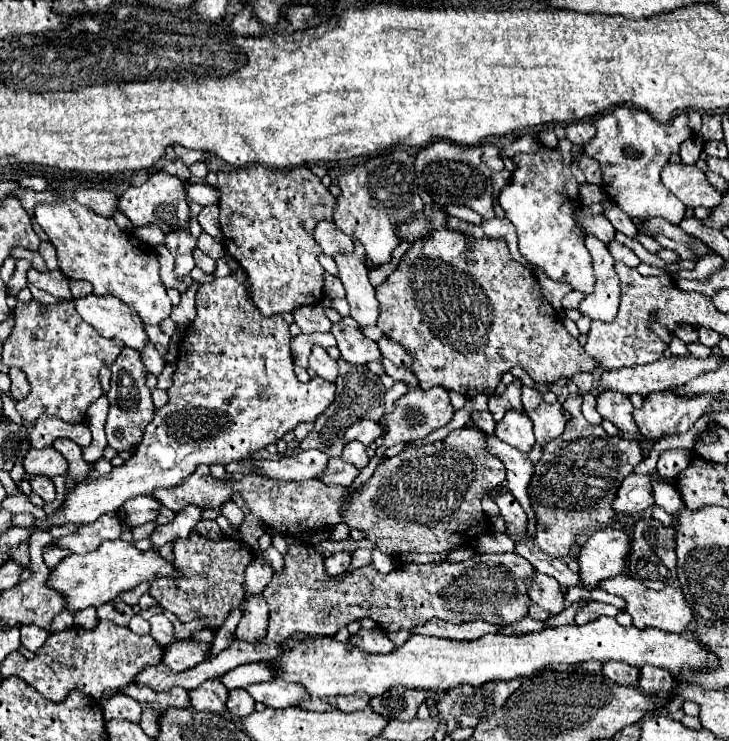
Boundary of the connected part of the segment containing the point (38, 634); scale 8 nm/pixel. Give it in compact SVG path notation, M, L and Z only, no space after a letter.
M28 625L28 627L22 627L20 629L20 643L28 649L28 651L38 651L42 645L44 645L44 641L48 639L48 631L44 631L44 629L36 629L36 625Z

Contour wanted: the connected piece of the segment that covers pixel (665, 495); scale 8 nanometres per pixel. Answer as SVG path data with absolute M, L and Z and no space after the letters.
M652 481L652 493L654 493L656 505L662 507L664 511L668 511L670 515L676 515L680 511L680 507L684 507L684 501L682 501L680 493L670 483Z

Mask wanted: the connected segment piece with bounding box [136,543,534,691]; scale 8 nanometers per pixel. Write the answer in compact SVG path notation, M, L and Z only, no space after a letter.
M290 545L288 553L284 555L284 569L274 573L272 581L262 593L269 607L268 629L264 639L256 643L234 639L232 645L220 651L216 657L210 657L180 673L174 673L168 665L158 663L144 669L144 673L136 677L136 683L154 691L168 691L174 685L190 691L238 665L276 657L276 653L280 653L280 641L286 641L296 633L308 633L310 637L332 637L348 623L364 617L370 617L388 633L424 625L434 617L456 625L476 619L508 625L520 621L528 613L528 577L532 577L532 573L532 565L516 553L480 553L458 563L406 563L404 567L392 569L388 575L382 575L376 567L366 565L354 569L352 573L332 577L324 567L324 555L318 553L314 545Z

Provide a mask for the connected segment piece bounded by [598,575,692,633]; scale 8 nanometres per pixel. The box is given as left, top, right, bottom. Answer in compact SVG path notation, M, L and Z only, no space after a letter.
M616 575L606 581L600 581L598 587L612 593L612 595L618 595L626 601L626 611L632 615L634 625L638 629L656 627L656 629L668 631L668 633L682 633L686 629L686 625L692 621L692 609L684 599L682 589L678 589L678 587L664 587L662 591L654 591L654 589L648 589L640 581L634 581L632 577L626 577L626 575Z

